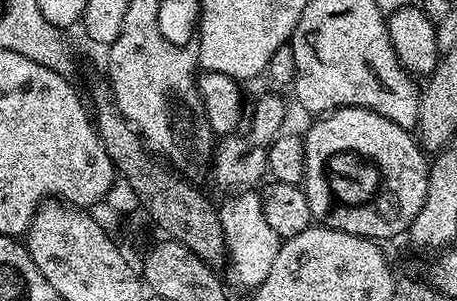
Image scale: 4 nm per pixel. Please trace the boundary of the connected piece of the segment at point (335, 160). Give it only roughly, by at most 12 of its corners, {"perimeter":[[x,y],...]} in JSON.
{"perimeter":[[371,109],[304,133],[311,218],[357,237],[405,234],[427,154]]}

